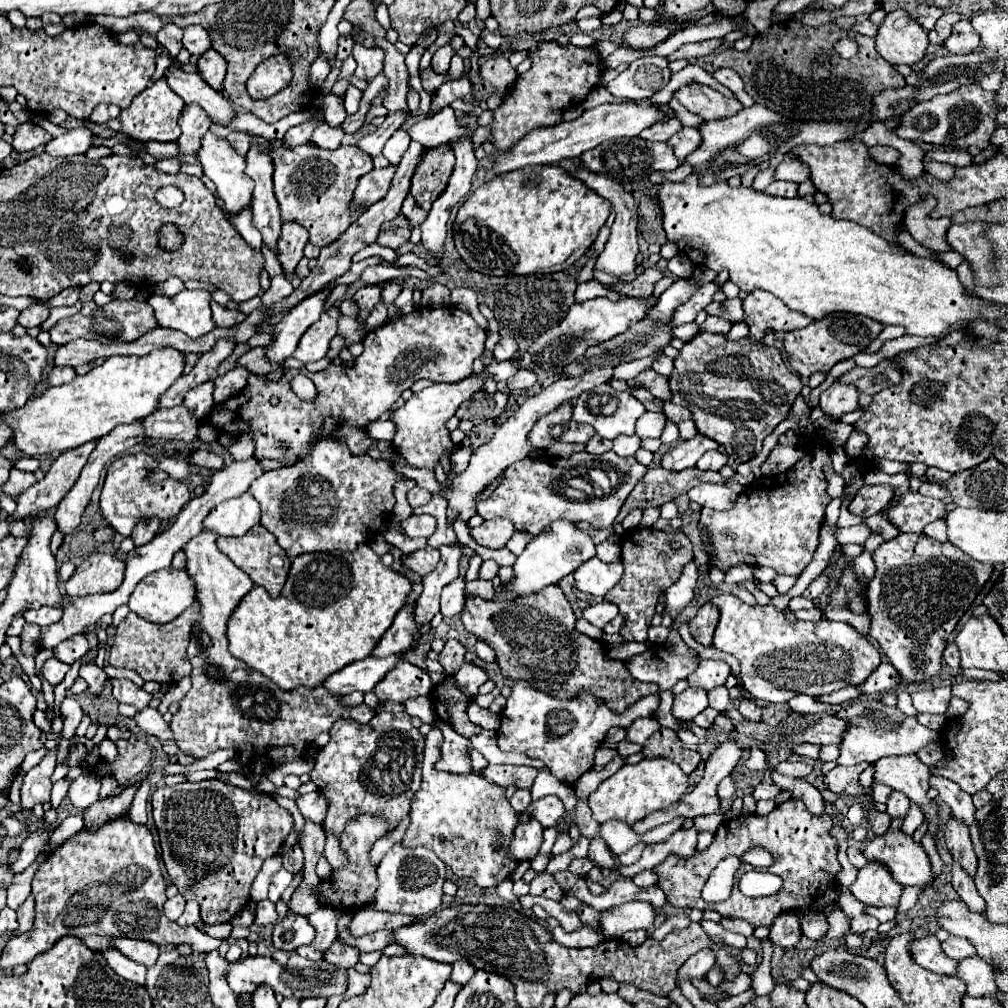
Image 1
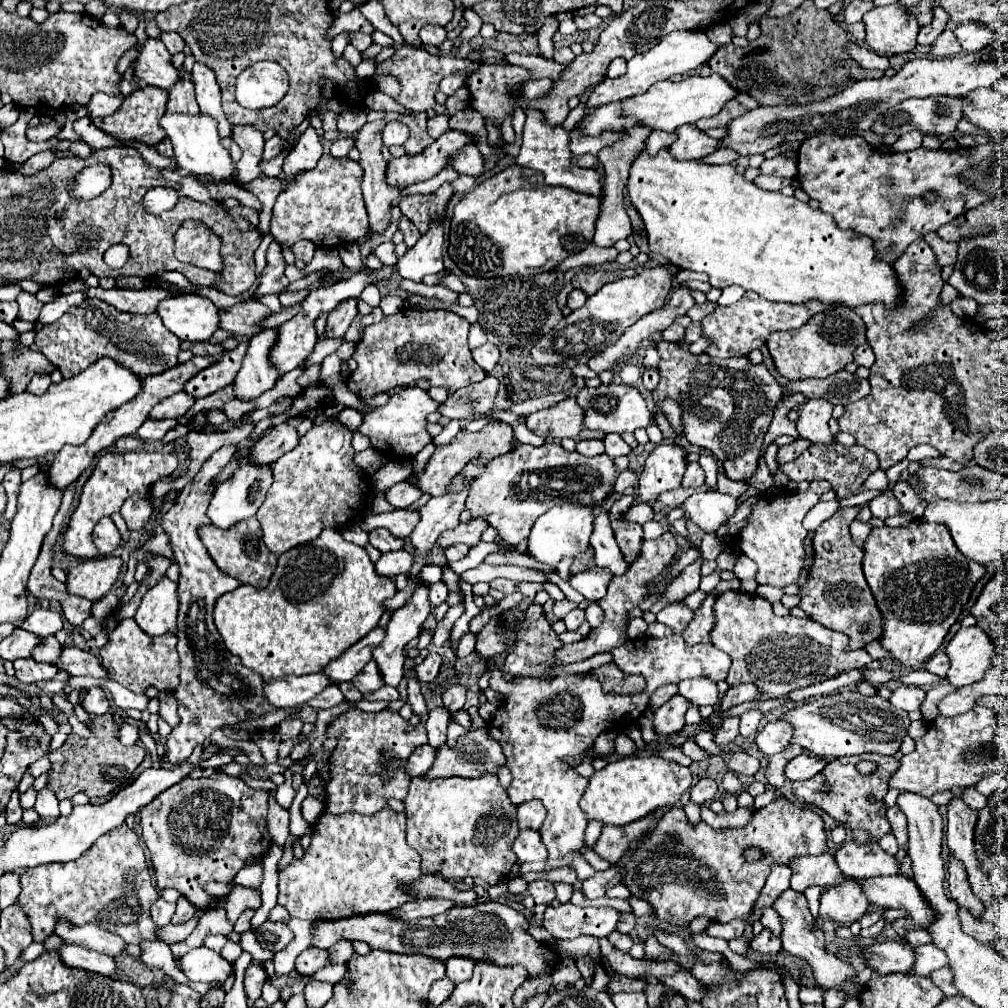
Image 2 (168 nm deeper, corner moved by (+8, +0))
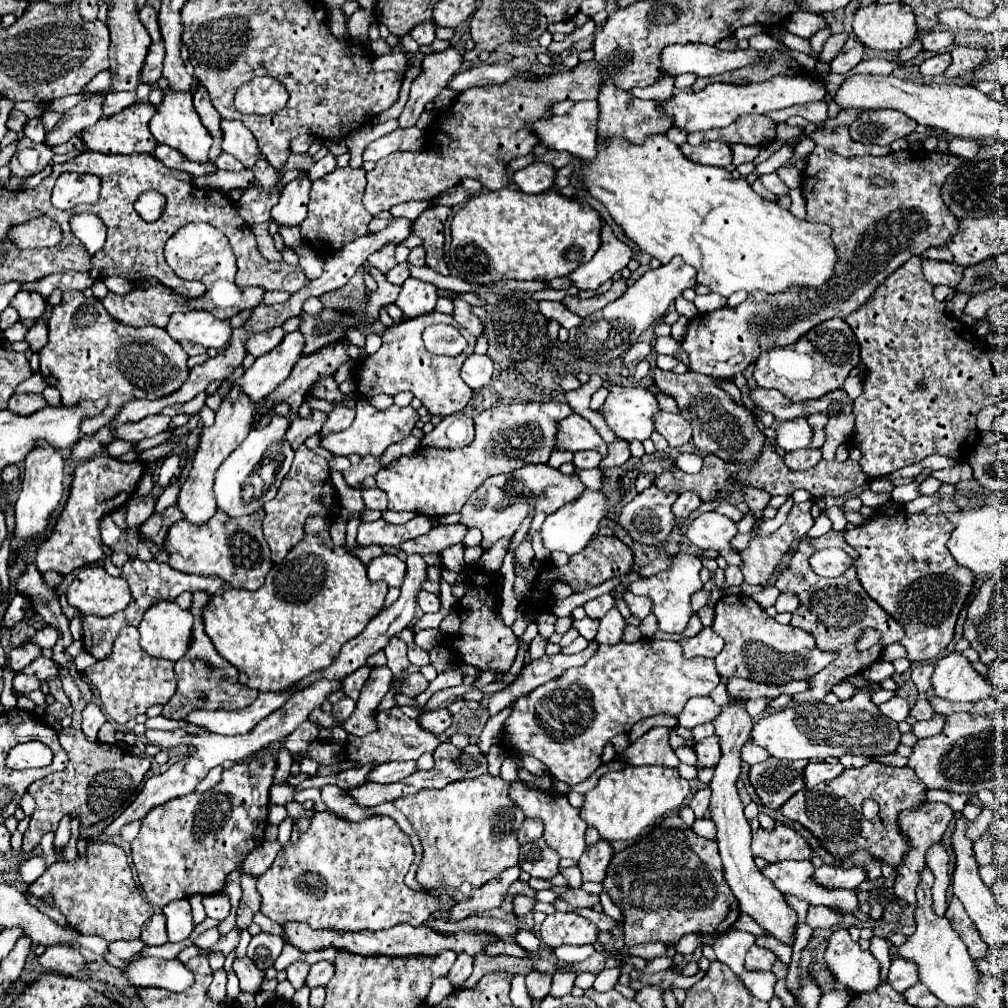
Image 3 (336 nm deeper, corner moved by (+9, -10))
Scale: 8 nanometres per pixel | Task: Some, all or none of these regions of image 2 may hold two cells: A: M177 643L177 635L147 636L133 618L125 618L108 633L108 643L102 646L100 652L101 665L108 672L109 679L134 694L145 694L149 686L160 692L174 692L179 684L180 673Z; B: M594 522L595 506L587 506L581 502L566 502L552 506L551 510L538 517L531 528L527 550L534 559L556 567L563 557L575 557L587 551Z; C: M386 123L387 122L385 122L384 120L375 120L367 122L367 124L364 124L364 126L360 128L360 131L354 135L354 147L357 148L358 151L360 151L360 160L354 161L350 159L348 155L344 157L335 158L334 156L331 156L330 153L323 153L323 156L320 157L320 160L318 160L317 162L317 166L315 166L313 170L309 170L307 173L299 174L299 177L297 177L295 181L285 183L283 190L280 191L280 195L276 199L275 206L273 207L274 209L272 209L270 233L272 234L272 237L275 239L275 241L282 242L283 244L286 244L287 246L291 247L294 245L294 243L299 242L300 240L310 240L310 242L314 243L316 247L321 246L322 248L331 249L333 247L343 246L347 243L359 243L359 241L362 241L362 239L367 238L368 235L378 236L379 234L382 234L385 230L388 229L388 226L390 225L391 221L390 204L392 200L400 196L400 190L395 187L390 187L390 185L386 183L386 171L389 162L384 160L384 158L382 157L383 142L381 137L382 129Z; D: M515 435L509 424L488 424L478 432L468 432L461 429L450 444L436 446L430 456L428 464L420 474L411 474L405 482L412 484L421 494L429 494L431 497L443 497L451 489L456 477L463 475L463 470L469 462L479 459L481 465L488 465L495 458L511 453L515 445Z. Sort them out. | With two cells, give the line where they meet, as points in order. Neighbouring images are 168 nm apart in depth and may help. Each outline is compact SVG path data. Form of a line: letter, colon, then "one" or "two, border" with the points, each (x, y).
A: one
B: one
C: two, border (356, 161), (362, 169), (360, 188), (368, 219), (369, 234)
D: one

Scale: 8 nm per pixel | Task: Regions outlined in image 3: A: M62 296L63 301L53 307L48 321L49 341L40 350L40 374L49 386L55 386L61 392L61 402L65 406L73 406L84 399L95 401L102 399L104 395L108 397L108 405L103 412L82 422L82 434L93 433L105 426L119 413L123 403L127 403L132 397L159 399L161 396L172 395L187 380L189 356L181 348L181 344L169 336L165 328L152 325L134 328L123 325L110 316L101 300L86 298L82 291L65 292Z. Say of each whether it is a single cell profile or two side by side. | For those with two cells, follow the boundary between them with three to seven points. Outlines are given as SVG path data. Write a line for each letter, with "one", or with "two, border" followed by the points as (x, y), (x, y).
A: one

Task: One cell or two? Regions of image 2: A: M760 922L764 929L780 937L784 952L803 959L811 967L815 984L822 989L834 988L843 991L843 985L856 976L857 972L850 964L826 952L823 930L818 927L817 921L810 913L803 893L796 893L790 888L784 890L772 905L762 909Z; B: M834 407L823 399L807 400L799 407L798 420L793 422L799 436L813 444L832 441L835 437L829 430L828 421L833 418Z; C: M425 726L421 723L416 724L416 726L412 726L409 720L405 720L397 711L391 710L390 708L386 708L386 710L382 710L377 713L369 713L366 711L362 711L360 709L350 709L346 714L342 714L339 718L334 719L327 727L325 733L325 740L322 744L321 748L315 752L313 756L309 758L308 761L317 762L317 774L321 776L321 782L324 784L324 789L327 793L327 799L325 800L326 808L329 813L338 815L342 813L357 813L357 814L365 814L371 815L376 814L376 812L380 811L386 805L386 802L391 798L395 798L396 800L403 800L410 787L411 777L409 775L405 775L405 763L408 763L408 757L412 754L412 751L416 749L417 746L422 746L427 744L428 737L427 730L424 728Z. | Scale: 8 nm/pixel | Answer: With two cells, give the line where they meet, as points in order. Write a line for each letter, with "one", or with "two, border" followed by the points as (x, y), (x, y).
A: two, border (770, 906), (779, 918), (780, 936)
B: one
C: one

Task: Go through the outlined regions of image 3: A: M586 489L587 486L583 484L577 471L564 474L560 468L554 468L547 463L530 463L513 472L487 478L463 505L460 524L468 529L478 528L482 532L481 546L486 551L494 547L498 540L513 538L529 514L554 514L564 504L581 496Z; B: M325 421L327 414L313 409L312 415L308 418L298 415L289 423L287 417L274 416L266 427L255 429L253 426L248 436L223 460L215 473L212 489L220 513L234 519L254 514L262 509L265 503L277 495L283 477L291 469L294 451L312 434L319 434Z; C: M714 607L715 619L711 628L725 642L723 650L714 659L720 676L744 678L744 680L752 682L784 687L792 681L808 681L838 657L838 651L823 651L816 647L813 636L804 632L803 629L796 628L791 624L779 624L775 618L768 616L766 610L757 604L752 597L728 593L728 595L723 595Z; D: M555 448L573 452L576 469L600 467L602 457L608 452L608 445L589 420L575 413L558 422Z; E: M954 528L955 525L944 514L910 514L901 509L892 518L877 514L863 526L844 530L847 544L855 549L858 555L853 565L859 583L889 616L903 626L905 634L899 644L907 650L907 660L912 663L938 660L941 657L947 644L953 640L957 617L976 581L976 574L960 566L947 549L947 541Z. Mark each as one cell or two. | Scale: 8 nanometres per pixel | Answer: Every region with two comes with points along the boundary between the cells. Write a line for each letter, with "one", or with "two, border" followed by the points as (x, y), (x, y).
A: one
B: two, border (290, 423), (286, 427), (283, 439), (293, 451)
C: one
D: two, border (573, 452), (595, 450), (602, 456)
E: one

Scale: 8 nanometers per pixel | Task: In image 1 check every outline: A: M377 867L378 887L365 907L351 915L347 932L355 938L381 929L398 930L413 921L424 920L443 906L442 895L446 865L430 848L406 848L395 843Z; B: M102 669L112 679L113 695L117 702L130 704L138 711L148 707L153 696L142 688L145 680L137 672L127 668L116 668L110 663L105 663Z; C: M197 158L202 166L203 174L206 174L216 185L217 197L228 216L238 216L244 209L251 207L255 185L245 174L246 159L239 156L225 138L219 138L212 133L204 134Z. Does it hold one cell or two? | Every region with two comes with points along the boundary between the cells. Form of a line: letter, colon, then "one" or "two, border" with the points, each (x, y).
A: two, border (365, 907), (372, 907), (389, 913), (402, 913), (413, 920)
B: two, border (112, 679), (130, 679), (141, 688)
C: one

